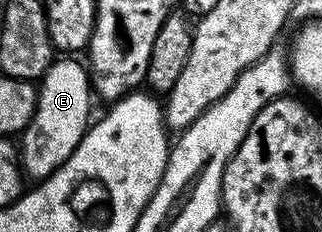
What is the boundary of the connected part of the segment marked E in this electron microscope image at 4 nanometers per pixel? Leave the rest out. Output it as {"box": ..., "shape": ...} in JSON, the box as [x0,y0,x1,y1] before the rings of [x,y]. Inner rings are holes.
{"box":[21,58,93,181],"shape":[[[56,58],[38,84],[35,116],[21,133],[21,167],[28,180],[42,181],[50,177],[63,166],[87,134],[92,118],[93,83],[88,68],[82,62],[74,63],[71,59],[74,58]]]}

